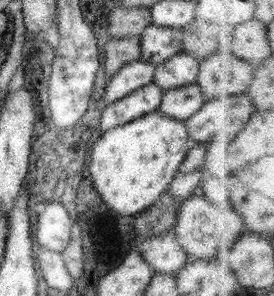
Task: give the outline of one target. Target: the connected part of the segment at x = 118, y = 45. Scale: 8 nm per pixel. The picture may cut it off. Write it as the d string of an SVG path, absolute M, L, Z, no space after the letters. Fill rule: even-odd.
M139 36L109 38L104 45L104 70L108 78L116 74L124 64L139 60L141 50Z

